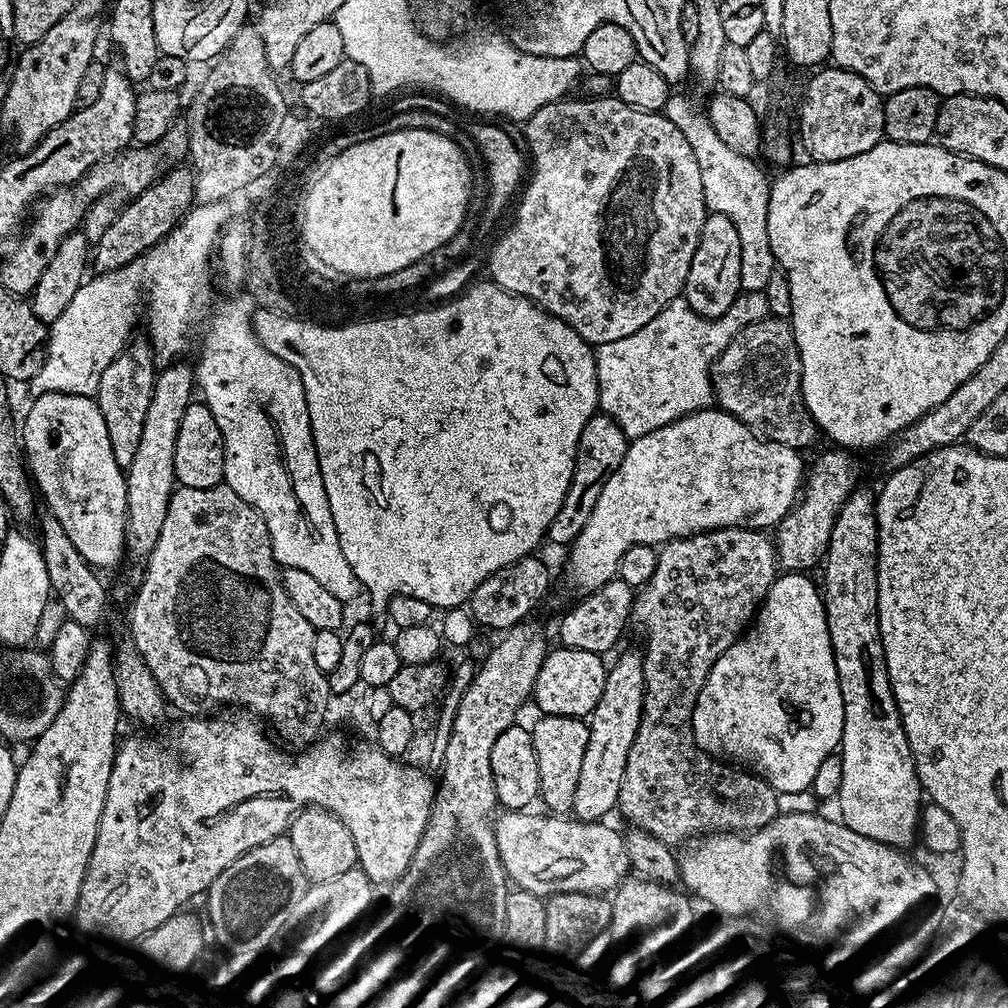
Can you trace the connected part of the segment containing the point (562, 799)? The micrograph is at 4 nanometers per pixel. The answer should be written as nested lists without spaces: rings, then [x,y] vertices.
[[[545,716],[539,717],[536,725],[531,725],[530,731],[534,742],[534,754],[538,758],[538,782],[540,783],[539,799],[549,813],[568,814],[574,806],[574,790],[578,786],[578,774],[582,767],[582,754],[586,754],[588,741],[588,725],[578,716]]]

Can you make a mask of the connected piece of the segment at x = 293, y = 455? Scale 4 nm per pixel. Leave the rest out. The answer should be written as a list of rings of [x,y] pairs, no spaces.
[[[248,294],[232,296],[229,300],[222,301],[213,310],[212,317],[208,320],[208,329],[205,330],[204,341],[200,344],[200,361],[195,361],[194,364],[194,375],[199,391],[204,391],[203,403],[208,405],[210,414],[214,414],[214,422],[218,422],[218,430],[222,430],[222,438],[224,439],[223,483],[228,484],[230,490],[234,490],[234,494],[238,494],[238,498],[242,498],[242,502],[246,502],[250,506],[254,506],[254,510],[258,510],[258,514],[266,522],[266,530],[270,534],[274,558],[281,569],[306,570],[306,574],[312,575],[317,582],[322,582],[322,586],[326,586],[326,590],[330,590],[330,594],[334,594],[334,598],[351,602],[356,595],[361,595],[362,589],[354,570],[350,570],[350,562],[346,562],[346,554],[342,554],[342,546],[338,542],[338,530],[334,526],[334,518],[330,514],[330,502],[326,498],[326,490],[322,486],[322,474],[318,466],[316,447],[310,426],[310,414],[306,406],[306,390],[302,386],[302,378],[298,374],[298,370],[287,364],[282,358],[278,358],[278,354],[270,354],[270,350],[266,350],[266,346],[262,346],[262,342],[252,331],[252,313],[256,311],[257,307],[257,301]]]

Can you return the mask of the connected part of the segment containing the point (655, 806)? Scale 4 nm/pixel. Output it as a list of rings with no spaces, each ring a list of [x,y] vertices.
[[[715,528],[713,532],[697,532],[694,536],[686,536],[678,540],[672,540],[663,545],[658,551],[658,566],[654,566],[654,574],[650,574],[650,582],[646,582],[635,593],[632,601],[632,612],[630,620],[633,625],[644,631],[648,641],[642,647],[644,658],[644,709],[638,726],[638,734],[634,738],[634,746],[630,746],[630,754],[626,758],[626,774],[622,778],[622,790],[620,791],[620,802],[618,805],[619,815],[624,815],[632,823],[633,829],[654,834],[663,844],[669,846],[680,846],[685,842],[701,835],[714,832],[738,832],[747,834],[757,832],[759,828],[766,827],[769,822],[781,811],[781,797],[769,784],[755,772],[747,771],[739,766],[733,766],[728,762],[721,762],[708,753],[701,750],[694,738],[694,706],[698,702],[698,694],[718,658],[730,650],[735,640],[744,635],[746,629],[751,625],[759,607],[763,604],[766,594],[778,575],[778,561],[776,559],[776,546],[773,537],[767,531],[754,528]]]

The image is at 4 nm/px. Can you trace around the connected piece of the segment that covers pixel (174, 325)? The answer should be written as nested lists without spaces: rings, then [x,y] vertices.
[[[215,200],[209,204],[197,203],[188,209],[183,220],[176,229],[160,240],[143,256],[134,258],[126,266],[113,272],[104,272],[85,279],[84,285],[74,294],[70,306],[50,325],[48,342],[46,345],[46,362],[32,380],[27,381],[26,388],[32,391],[33,397],[47,392],[61,392],[62,394],[78,394],[79,396],[95,397],[100,390],[102,374],[110,362],[114,362],[117,354],[124,349],[133,335],[132,327],[136,324],[136,303],[140,300],[140,291],[148,290],[148,333],[153,353],[160,356],[164,362],[171,361],[188,344],[188,331],[196,320],[196,311],[200,308],[200,299],[208,292],[208,263],[213,263],[214,253],[217,251],[221,235],[229,223],[229,205],[222,200]]]

